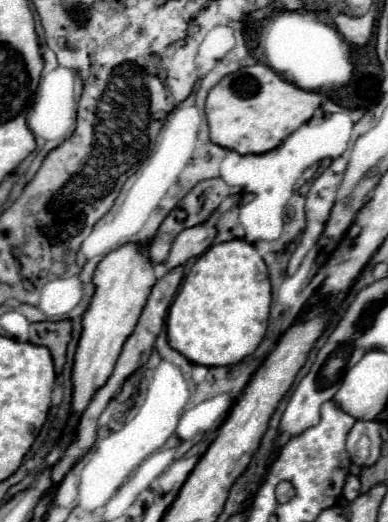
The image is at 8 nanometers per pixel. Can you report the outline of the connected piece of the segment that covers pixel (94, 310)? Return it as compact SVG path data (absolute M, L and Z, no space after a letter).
M125 244L113 252L109 252L93 272L95 292L87 310L83 312L83 332L77 344L71 384L73 384L73 400L71 400L71 418L79 420L93 394L107 382L111 376L117 356L127 340L127 336L135 328L135 320L139 320L139 312L147 302L147 292L151 292L151 284L155 284L155 272L151 260L147 260L145 248L143 252L135 252L131 244Z

